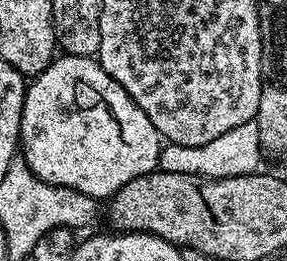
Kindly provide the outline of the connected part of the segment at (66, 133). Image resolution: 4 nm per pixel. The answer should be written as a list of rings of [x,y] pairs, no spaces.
[[[55,56],[49,68],[29,82],[22,108],[20,153],[35,177],[49,185],[74,189],[95,199],[110,199],[134,179],[147,177],[157,170],[163,148],[164,138],[150,122],[150,116],[116,79],[102,70],[94,57]]]

